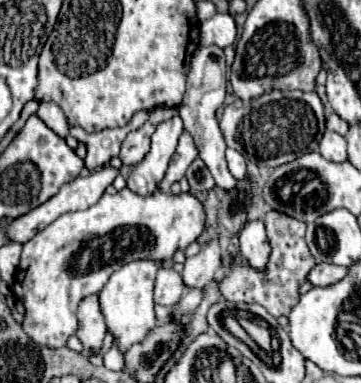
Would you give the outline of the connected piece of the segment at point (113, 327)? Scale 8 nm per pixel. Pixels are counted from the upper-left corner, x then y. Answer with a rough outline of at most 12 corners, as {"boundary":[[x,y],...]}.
{"boundary":[[130,261],[100,291],[120,351],[156,325],[154,275],[170,265]]}

